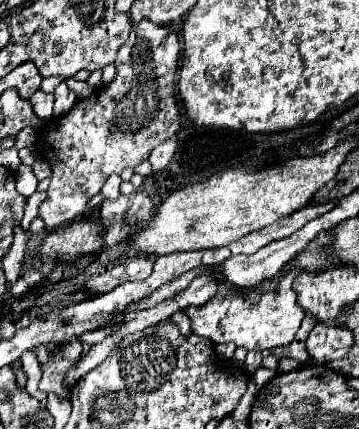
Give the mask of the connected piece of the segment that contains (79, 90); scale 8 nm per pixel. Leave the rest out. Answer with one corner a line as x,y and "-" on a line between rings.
70,78
70,82
66,82
68,84
68,88
72,88
74,90
74,94
82,100
82,98
88,98
92,92
94,92
94,88
88,84
88,82
78,82
76,78

